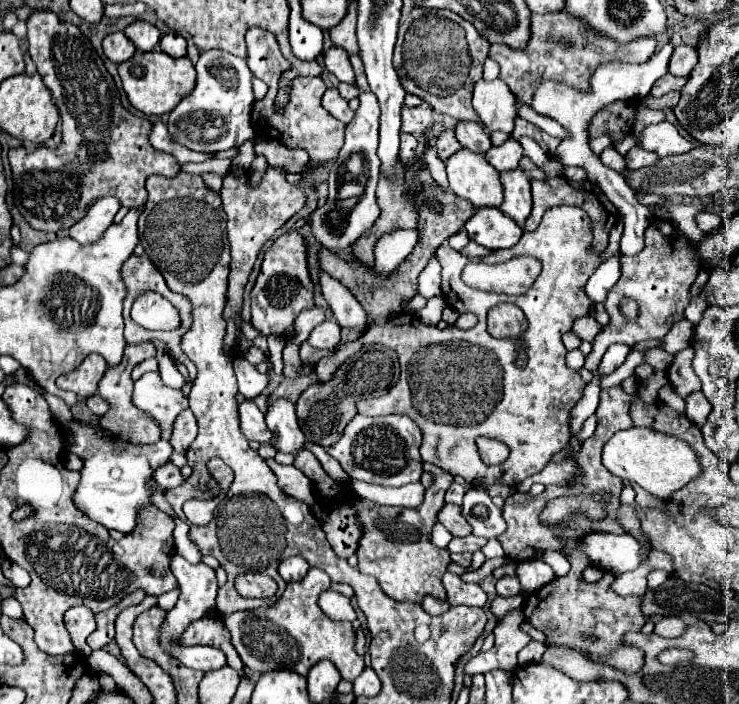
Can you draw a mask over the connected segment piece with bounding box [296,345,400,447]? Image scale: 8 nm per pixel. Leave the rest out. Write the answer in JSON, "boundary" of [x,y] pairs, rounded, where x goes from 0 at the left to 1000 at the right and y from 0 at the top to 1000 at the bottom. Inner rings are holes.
{"boundary":[[[498,490],[487,496],[482,504],[474,504],[465,521],[457,521],[455,533],[449,533],[444,544],[425,544],[406,561],[401,572],[401,587],[411,621],[417,626],[425,624],[436,635],[452,632],[460,624],[471,598],[484,587],[482,567],[520,561],[520,555],[525,555],[539,541],[539,533],[541,533],[541,521],[539,521],[536,501],[517,490]]]}

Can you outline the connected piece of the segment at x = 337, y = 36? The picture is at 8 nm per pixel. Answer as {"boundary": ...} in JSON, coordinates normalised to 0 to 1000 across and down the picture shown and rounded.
{"boundary":[[[476,1],[471,10],[471,21],[455,38],[447,41],[447,53],[449,53],[452,64],[468,70],[474,78],[482,72],[482,67],[479,67],[479,16],[482,16],[482,4]]]}

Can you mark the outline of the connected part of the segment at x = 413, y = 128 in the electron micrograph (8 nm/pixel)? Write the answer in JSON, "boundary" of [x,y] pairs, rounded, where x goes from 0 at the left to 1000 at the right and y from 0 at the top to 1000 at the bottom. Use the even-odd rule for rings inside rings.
{"boundary":[[[544,152],[544,189],[558,189],[558,192],[568,192],[574,186],[579,186],[587,175],[585,166],[585,155],[576,152]]]}

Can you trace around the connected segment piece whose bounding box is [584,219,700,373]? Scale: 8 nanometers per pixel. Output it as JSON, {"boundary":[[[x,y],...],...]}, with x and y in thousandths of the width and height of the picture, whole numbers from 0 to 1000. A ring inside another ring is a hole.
{"boundary":[[[888,311],[874,325],[871,354],[855,365],[842,362],[839,365],[839,396],[836,402],[823,413],[820,422],[820,442],[825,447],[825,459],[815,464],[815,470],[801,484],[801,501],[793,507],[790,521],[801,530],[812,521],[812,510],[820,501],[820,496],[828,487],[861,489],[877,482],[896,482],[912,459],[917,459],[926,450],[926,439],[934,430],[934,405],[939,402],[947,376],[939,368],[939,359],[934,354],[931,339],[926,339],[917,325],[907,314]],[[850,419],[866,430],[866,450],[861,456],[850,453],[834,453],[834,433],[839,425]]]}

